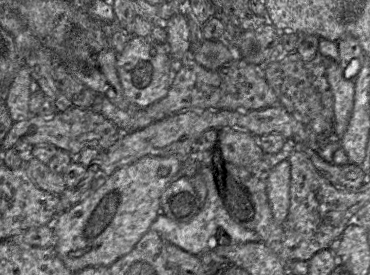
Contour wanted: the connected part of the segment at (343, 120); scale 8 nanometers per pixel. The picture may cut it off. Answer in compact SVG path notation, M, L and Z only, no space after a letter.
M325 58L326 76L334 99L334 133L340 139L347 131L354 108L354 83L343 76L339 63Z

